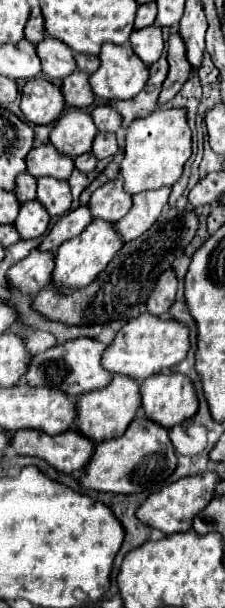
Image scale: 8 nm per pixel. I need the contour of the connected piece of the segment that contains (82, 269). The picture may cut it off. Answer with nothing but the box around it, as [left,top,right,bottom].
[53,219,123,291]

